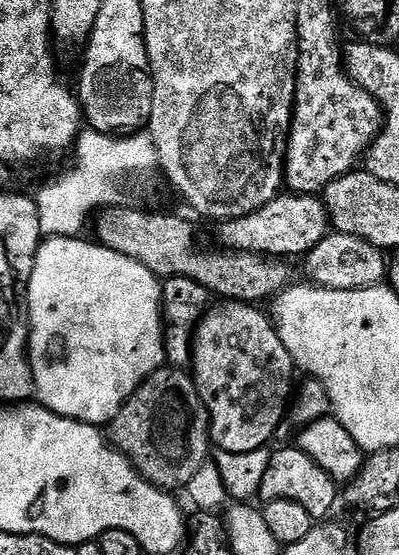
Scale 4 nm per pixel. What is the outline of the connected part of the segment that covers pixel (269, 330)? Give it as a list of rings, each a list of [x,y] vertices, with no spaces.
[[[222,301],[217,305],[211,306],[194,328],[192,378],[210,418],[213,446],[230,454],[250,453],[265,448],[269,439],[277,433],[282,419],[284,423],[287,418],[296,368],[288,349],[284,349],[284,341],[280,341],[278,328],[268,318],[267,312],[265,315],[258,311],[262,309],[249,303]]]

